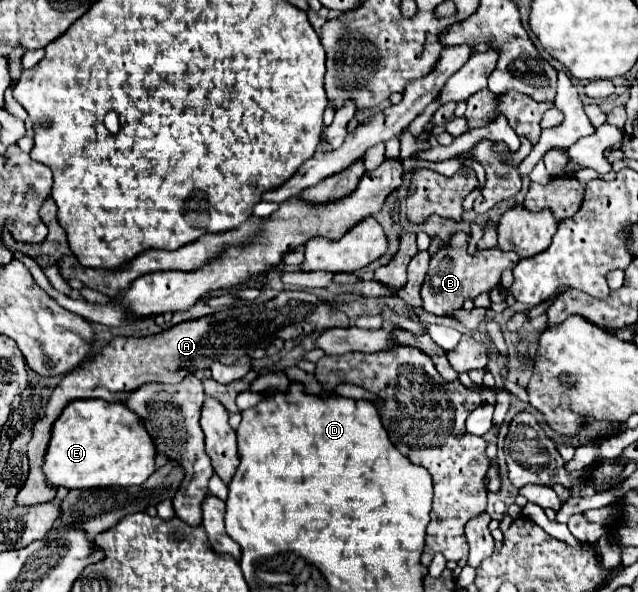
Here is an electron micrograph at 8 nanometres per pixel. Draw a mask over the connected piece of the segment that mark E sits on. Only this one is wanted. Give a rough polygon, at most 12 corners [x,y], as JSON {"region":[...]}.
{"region":[[78,400],[54,422],[50,484],[134,486],[156,470],[142,420]]}

